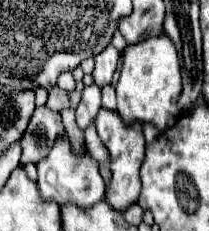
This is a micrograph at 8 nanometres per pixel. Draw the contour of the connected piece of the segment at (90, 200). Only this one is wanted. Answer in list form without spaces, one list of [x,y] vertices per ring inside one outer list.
[[[67,136],[57,140],[49,156],[37,164],[37,170],[39,170],[37,186],[41,190],[41,196],[51,198],[57,204],[73,202],[77,206],[93,206],[105,198],[105,182],[99,174],[97,162],[91,156],[81,156],[81,158],[73,156]]]

